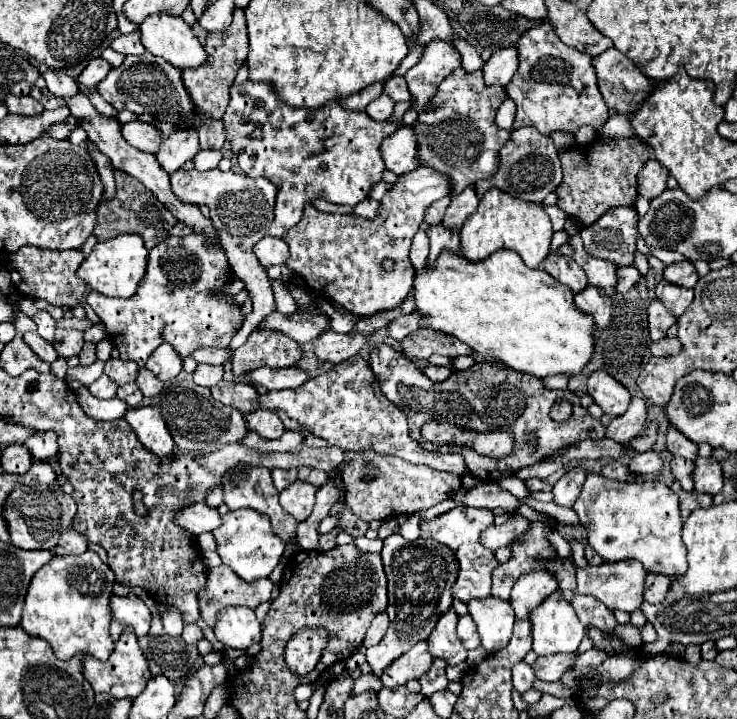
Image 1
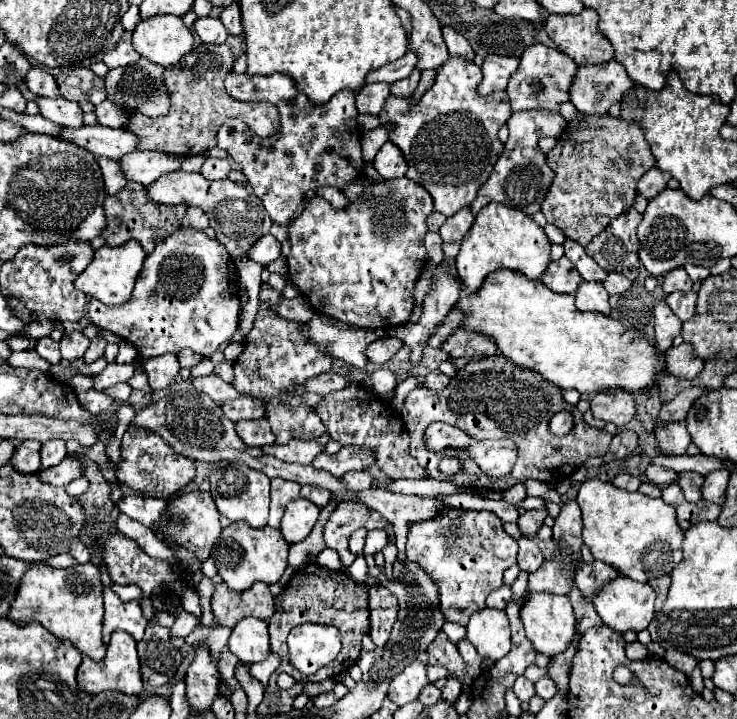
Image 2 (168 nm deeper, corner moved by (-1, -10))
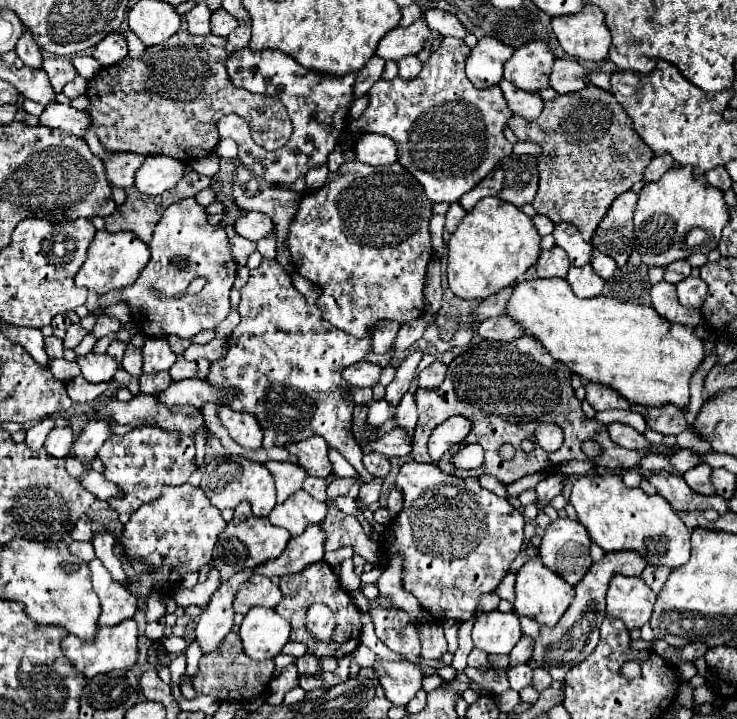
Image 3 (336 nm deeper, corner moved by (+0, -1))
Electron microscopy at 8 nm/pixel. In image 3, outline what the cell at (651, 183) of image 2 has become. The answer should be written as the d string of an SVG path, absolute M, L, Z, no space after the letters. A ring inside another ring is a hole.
M662 154L662 156L654 156L652 162L648 164L646 172L644 172L644 182L654 182L654 180L660 180L662 174L666 170L670 170L674 166L674 160L670 154Z

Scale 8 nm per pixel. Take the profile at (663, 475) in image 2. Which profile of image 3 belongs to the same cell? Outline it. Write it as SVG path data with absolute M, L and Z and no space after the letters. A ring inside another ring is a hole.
M684 448L684 450L678 450L678 452L670 458L670 462L672 462L672 464L674 464L682 474L684 474L686 470L690 470L690 468L702 464L702 454L696 452L696 450Z

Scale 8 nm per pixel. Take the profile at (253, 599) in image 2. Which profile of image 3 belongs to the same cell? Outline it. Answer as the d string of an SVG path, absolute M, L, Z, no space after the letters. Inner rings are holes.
M256 574L250 578L250 582L246 582L246 586L242 586L242 590L238 590L234 610L238 614L246 614L254 606L276 608L280 600L282 600L280 588L270 578Z

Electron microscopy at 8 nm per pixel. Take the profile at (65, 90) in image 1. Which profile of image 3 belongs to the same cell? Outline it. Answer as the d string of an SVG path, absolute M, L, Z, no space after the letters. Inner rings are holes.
M24 30L24 34L20 36L18 44L16 44L16 54L20 56L20 60L30 66L30 68L40 68L42 66L42 52L40 46L34 42L32 32Z

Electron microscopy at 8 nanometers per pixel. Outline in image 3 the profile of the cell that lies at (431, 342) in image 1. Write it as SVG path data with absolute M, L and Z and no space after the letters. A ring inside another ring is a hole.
M508 316L482 320L478 324L476 332L484 340L516 340L516 338L522 338L524 336L522 326L518 322L514 322L512 318L508 318Z

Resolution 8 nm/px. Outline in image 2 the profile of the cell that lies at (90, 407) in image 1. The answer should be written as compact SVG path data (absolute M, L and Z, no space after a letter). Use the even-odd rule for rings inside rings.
M85 391L83 395L77 395L77 399L81 407L91 415L103 415L113 405L113 399L103 395L101 391Z

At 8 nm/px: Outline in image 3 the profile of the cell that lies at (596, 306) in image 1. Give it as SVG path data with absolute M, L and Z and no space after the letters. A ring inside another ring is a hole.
M590 264L580 266L580 268L570 266L566 280L568 280L568 284L572 286L572 290L574 290L574 294L578 298L592 298L592 296L600 296L602 294L604 280L598 274L594 274Z

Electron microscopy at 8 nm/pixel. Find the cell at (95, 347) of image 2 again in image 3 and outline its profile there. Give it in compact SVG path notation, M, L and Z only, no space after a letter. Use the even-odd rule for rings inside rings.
M102 314L98 320L96 320L96 326L92 330L92 334L96 338L102 338L110 332L118 332L120 330L120 320L116 316L108 316L108 314Z

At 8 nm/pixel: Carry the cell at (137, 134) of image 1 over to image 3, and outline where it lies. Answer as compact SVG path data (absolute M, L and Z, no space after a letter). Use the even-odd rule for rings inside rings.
M52 102L40 114L40 124L48 128L60 128L60 130L66 130L68 134L82 138L82 130L90 126L90 120L86 118L86 112L74 110L70 104Z

